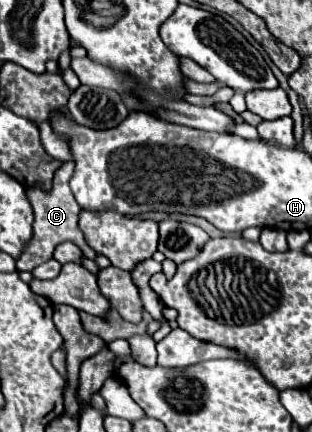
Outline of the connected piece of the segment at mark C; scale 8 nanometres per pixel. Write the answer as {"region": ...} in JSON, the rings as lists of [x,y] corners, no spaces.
{"region":[[[66,161],[66,163],[62,163],[60,171],[58,171],[56,177],[54,177],[54,187],[52,187],[52,191],[42,191],[42,189],[32,189],[32,191],[28,191],[30,203],[34,205],[34,235],[32,235],[32,239],[24,245],[24,249],[22,249],[22,253],[20,253],[18,261],[16,261],[18,271],[32,271],[36,265],[52,259],[52,253],[54,253],[56,245],[62,243],[62,241],[72,241],[82,249],[85,257],[91,260],[96,258],[97,253],[89,247],[84,235],[82,235],[82,231],[78,229],[80,207],[78,207],[78,203],[76,203],[76,199],[74,199],[70,187],[68,187],[68,181],[70,181],[70,177],[72,177],[72,171],[74,171],[74,163]]]}

